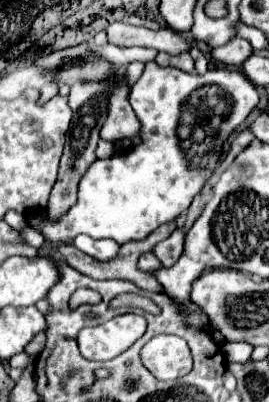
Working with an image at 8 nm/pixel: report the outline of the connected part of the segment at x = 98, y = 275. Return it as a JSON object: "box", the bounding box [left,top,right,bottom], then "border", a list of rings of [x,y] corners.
{"box":[58,221,176,293],"border":[[[174,221],[166,223],[166,225],[160,225],[160,227],[158,227],[152,235],[148,235],[144,241],[132,241],[132,243],[122,245],[118,257],[112,259],[112,261],[98,261],[98,259],[92,259],[92,257],[84,255],[82,251],[78,251],[74,245],[64,245],[64,243],[58,245],[58,255],[60,255],[70,267],[74,267],[76,271],[80,271],[80,273],[84,273],[84,275],[88,275],[88,277],[92,277],[92,279],[128,279],[128,281],[136,283],[138,287],[142,287],[142,289],[146,289],[146,291],[160,293],[160,291],[164,291],[164,289],[160,287],[160,283],[156,283],[156,277],[152,277],[152,275],[148,275],[148,273],[136,269],[136,261],[138,261],[140,255],[152,251],[160,241],[164,241],[166,237],[170,237],[170,233],[172,233],[174,229],[176,229],[176,223],[174,223]]]}

